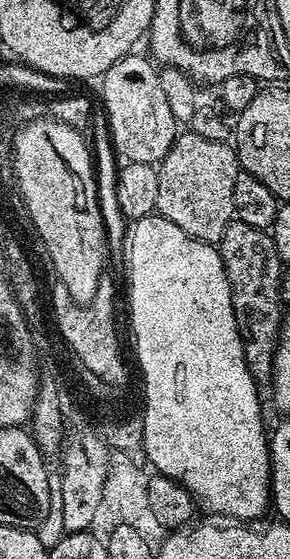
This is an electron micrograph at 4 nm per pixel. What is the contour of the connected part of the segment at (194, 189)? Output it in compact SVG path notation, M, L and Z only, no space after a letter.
M192 133L176 134L175 144L158 163L156 212L163 215L177 229L202 243L218 244L225 233L225 225L236 218L233 185L241 170L235 148L230 142L209 140Z

